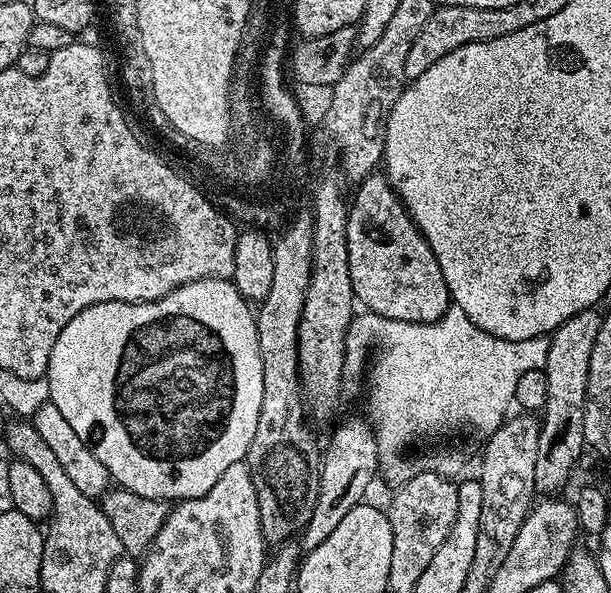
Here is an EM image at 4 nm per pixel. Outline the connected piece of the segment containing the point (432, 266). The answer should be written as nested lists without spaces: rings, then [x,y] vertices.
[[[371,174],[357,181],[346,214],[346,245],[348,246],[348,274],[352,278],[355,301],[363,309],[396,322],[429,324],[438,320],[451,307],[450,291],[440,274],[440,262],[432,254],[432,246],[422,237],[410,212],[394,192],[389,180],[382,174]]]

